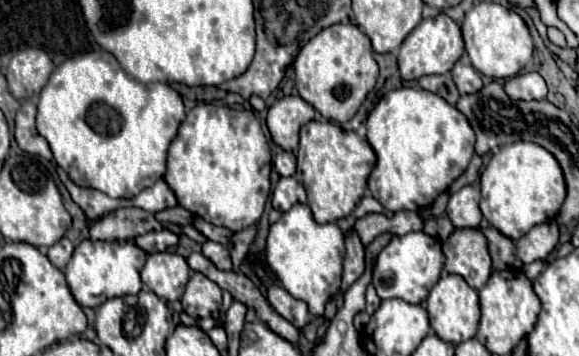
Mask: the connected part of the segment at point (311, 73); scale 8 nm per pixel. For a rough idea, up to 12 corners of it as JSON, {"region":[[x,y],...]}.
{"region":[[355,24],[321,30],[293,68],[299,96],[339,124],[379,76]]}

